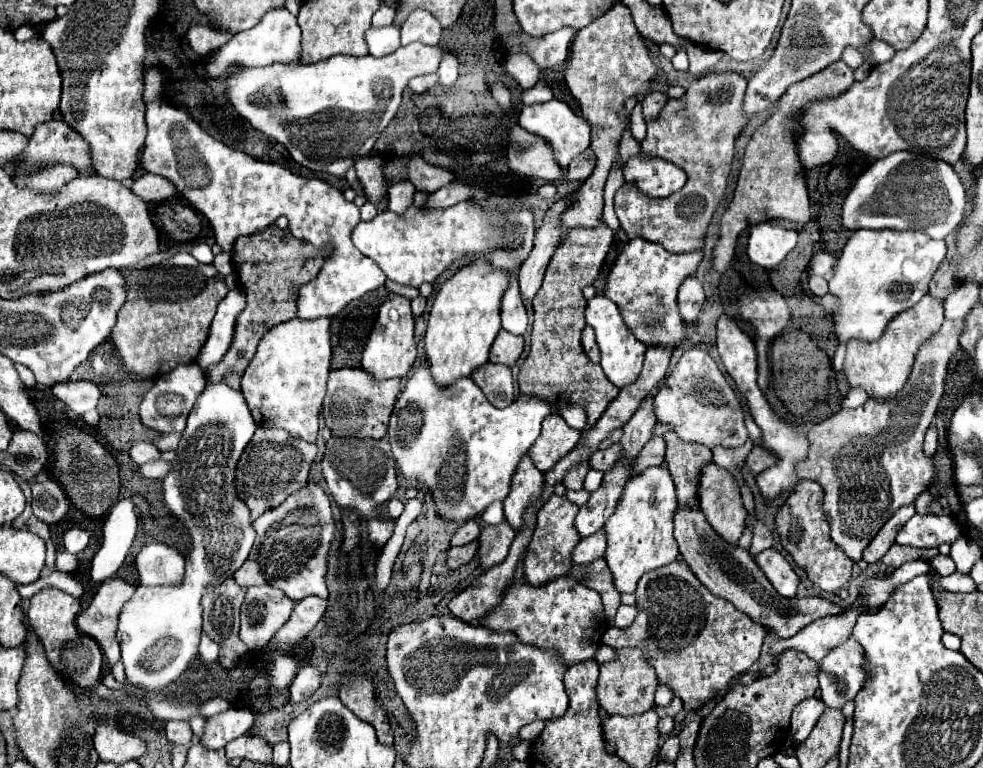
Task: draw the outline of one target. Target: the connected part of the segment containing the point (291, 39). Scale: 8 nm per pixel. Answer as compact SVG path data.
M272 9L270 13L266 13L262 17L262 21L252 27L250 31L238 33L234 35L224 47L220 47L216 51L214 61L210 61L208 65L208 73L214 75L222 75L224 69L232 63L244 65L244 67L266 67L266 65L274 65L274 63L284 63L284 65L300 65L300 27L296 17L288 11L288 9Z

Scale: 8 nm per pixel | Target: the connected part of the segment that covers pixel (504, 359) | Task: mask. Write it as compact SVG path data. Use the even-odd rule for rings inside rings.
M500 331L494 341L490 361L502 363L506 367L514 367L516 361L520 359L522 351L524 351L524 337L522 335L512 335L508 331Z

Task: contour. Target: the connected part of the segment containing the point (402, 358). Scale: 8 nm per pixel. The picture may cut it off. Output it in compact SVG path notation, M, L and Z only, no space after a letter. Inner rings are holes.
M394 295L380 307L372 335L362 351L362 369L372 373L376 381L384 381L392 377L406 377L414 361L416 361L416 343L414 343L414 317L410 311L410 299Z

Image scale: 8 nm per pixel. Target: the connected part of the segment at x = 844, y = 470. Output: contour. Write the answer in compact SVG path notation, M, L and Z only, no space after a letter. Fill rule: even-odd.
M962 319L944 321L942 329L930 341L926 341L926 345L922 345L922 351L918 351L918 357L916 357L912 375L906 381L906 387L898 393L896 399L888 401L888 405L878 405L872 399L868 399L862 407L840 409L836 415L814 425L808 431L808 439L812 447L810 447L806 463L798 463L796 471L802 479L812 479L824 487L822 509L826 511L826 517L830 523L830 537L854 563L862 559L862 551L876 537L882 525L894 515L894 511L900 509L902 505L914 503L916 497L932 485L932 479L936 475L934 459L924 455L922 441L936 415L938 403L944 393L948 361L960 347L958 343L960 331L962 331Z

